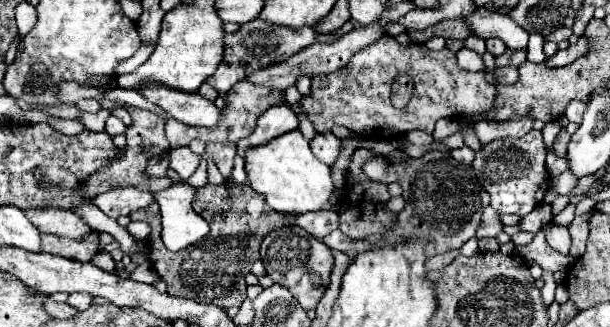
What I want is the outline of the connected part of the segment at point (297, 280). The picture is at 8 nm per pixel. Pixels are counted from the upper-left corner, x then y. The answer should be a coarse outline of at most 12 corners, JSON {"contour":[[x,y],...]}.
{"contour":[[303,228],[263,238],[273,282],[305,310],[329,284],[331,250]]}

